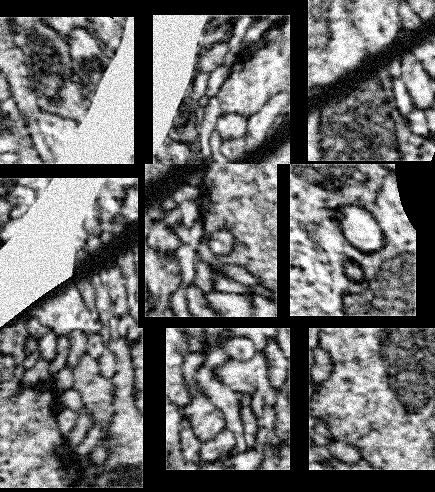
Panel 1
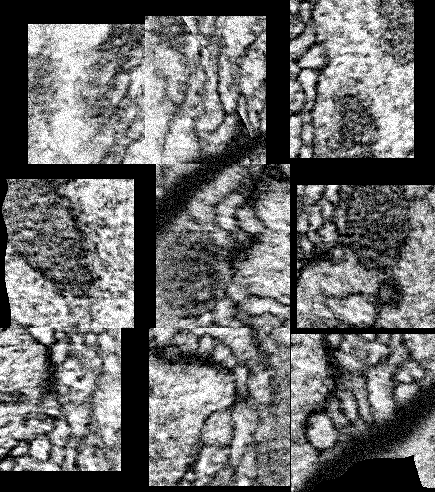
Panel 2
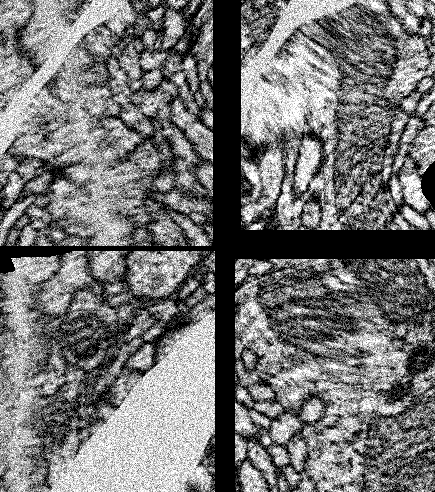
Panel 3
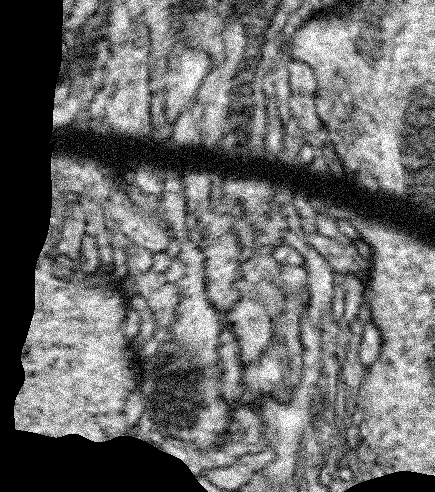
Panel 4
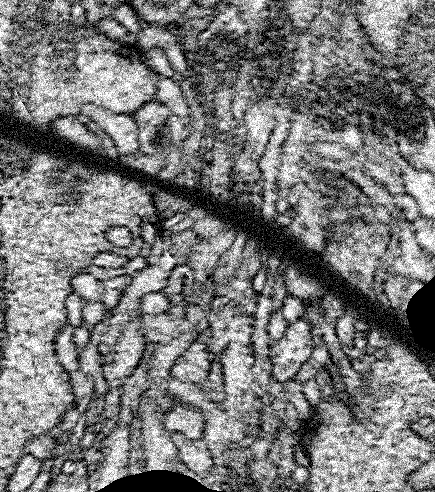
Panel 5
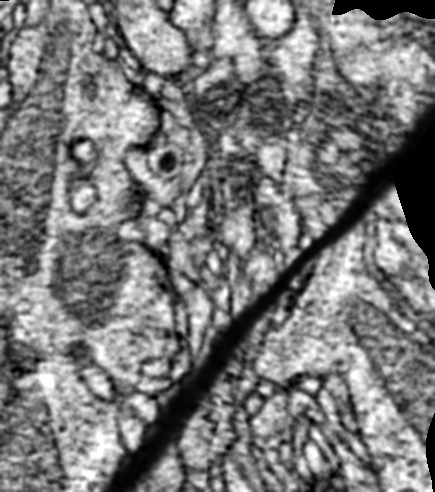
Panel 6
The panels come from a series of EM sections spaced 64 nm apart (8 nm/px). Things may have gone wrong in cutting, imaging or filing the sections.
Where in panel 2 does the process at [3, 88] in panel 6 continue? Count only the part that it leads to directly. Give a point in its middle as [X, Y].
[314, 60]

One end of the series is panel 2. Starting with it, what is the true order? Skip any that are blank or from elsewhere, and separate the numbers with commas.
2, 4, 1, 5, 3, 6

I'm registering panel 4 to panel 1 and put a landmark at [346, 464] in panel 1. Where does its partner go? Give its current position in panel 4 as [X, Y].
[367, 464]

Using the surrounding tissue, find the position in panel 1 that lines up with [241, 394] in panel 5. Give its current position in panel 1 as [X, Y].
[135, 470]

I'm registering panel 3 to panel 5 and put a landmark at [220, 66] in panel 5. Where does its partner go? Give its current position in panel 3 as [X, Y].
[84, 342]

